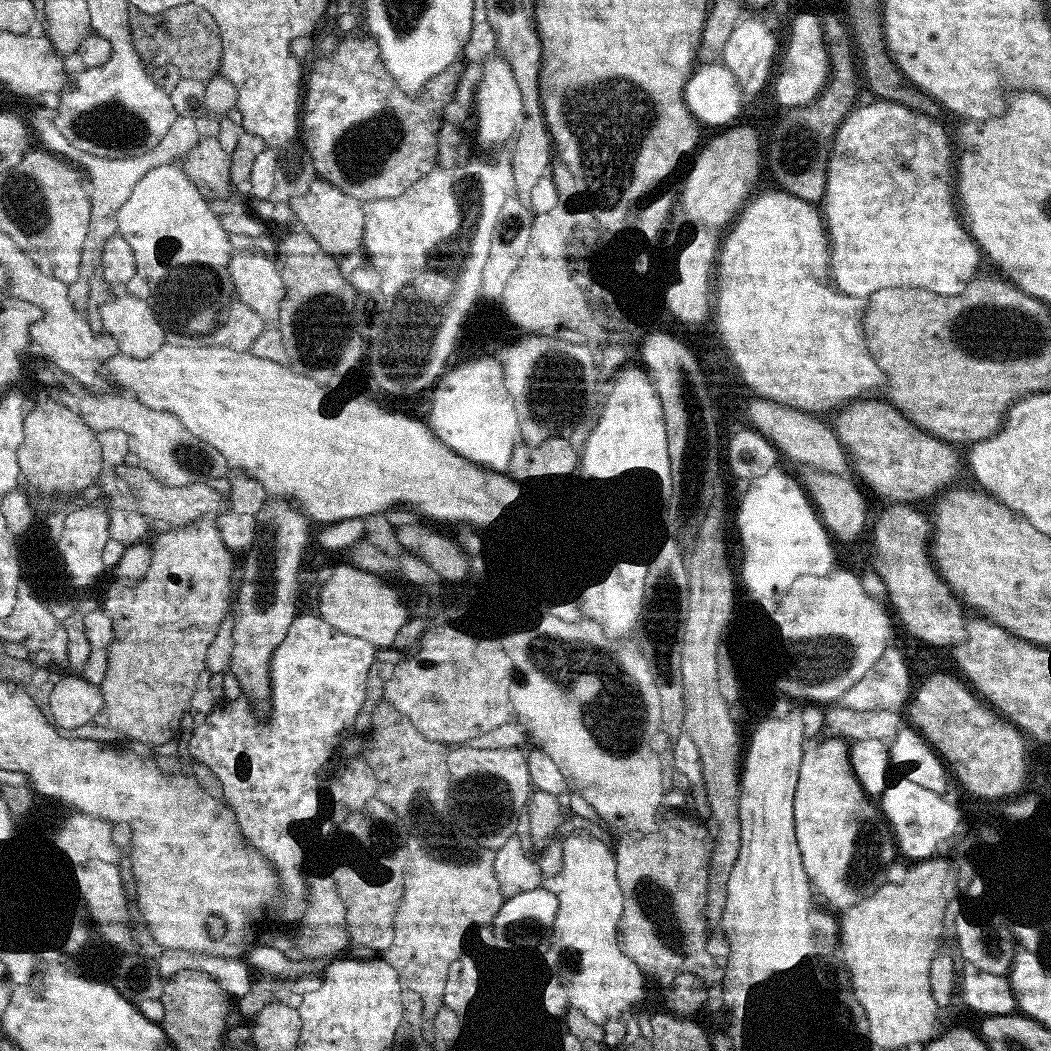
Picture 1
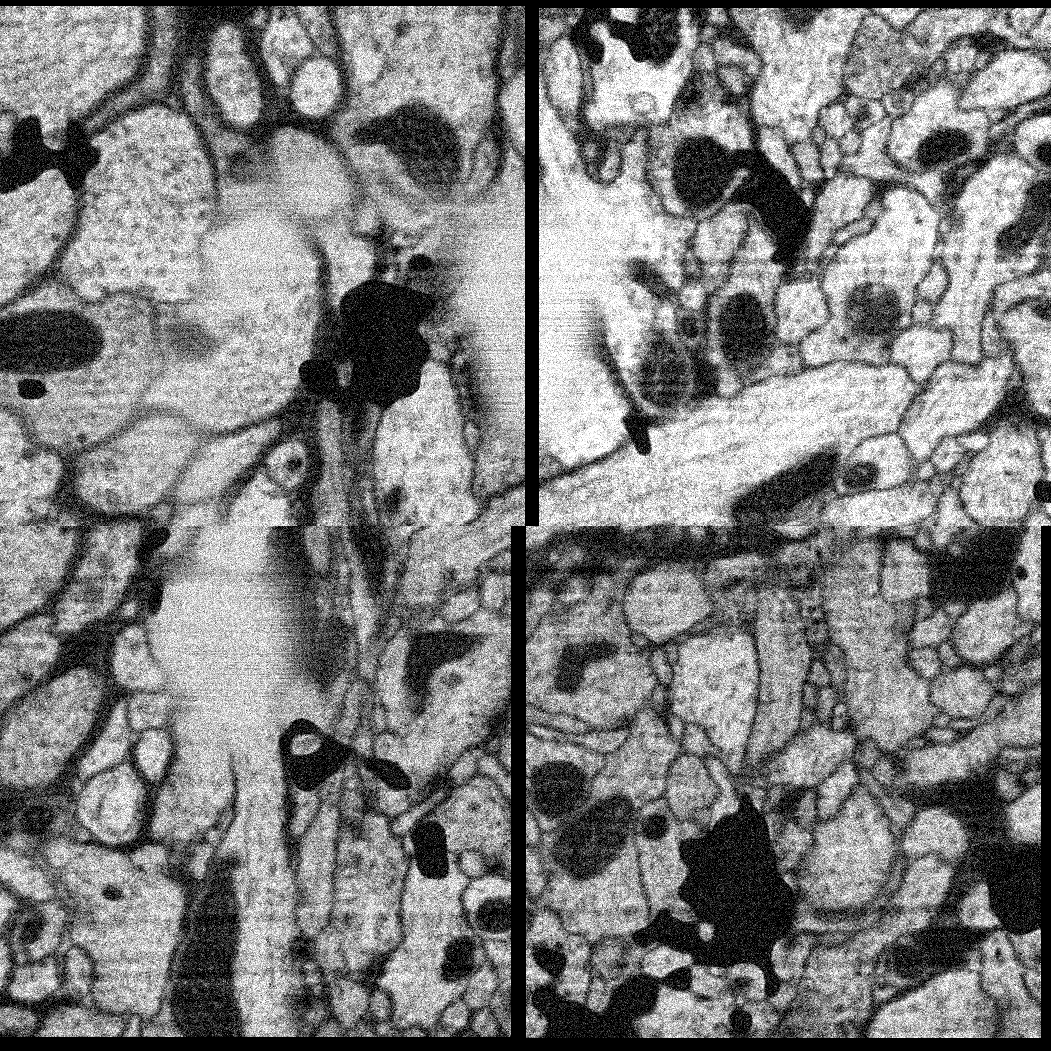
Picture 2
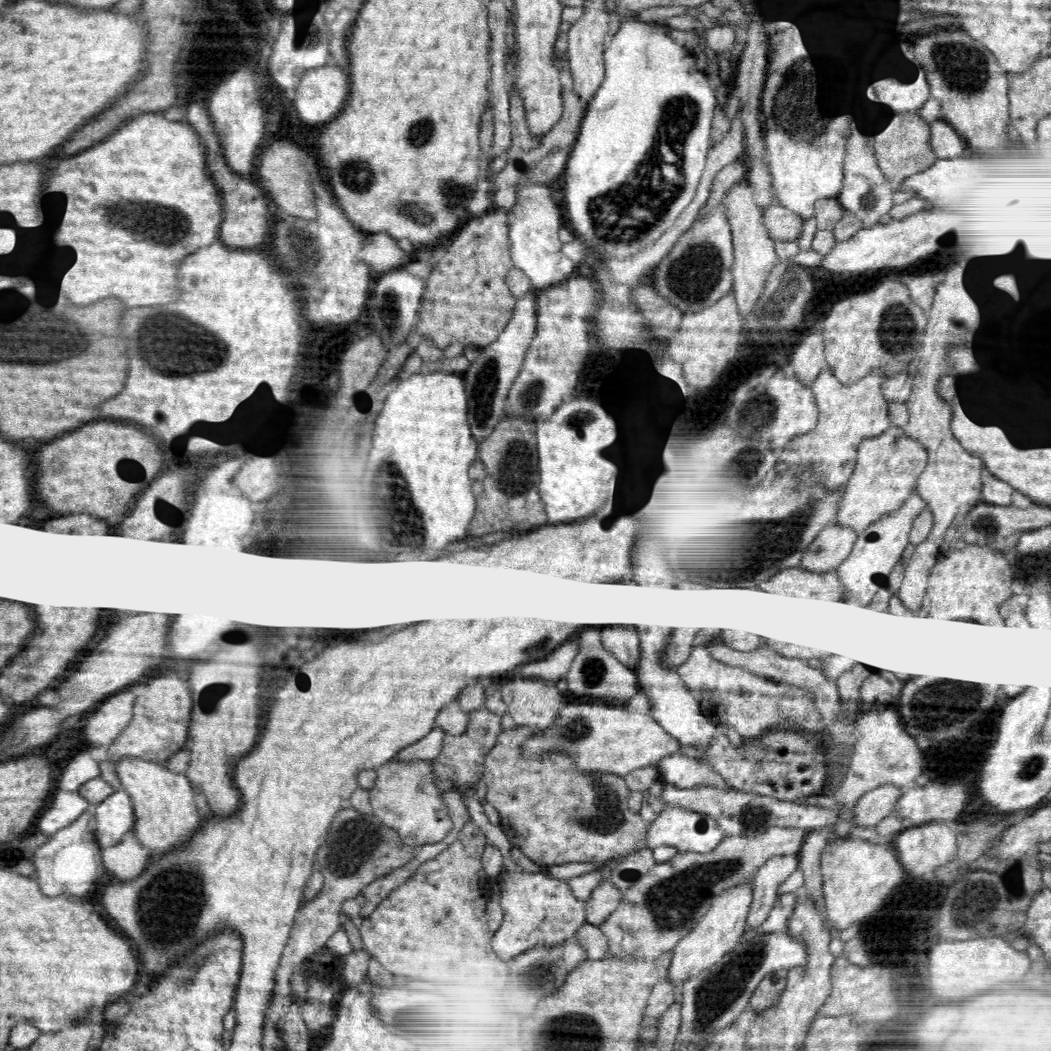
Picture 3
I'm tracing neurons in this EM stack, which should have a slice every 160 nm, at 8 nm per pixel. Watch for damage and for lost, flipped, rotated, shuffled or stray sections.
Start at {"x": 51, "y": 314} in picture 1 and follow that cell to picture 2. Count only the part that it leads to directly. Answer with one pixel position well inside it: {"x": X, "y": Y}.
{"x": 958, "y": 398}

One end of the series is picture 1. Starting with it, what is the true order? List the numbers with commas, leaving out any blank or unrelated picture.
1, 2, 3

